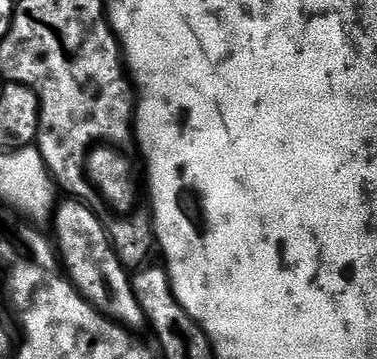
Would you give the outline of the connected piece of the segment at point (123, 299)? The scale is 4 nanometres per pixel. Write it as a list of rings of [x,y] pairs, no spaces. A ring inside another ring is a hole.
[[[65,199],[51,214],[52,236],[55,238],[55,249],[59,254],[64,276],[72,281],[81,296],[86,297],[105,316],[121,322],[130,330],[140,330],[140,325],[146,324],[146,319],[143,307],[139,307],[139,299],[135,299],[130,270],[117,257],[106,226],[93,212],[82,200]]]

